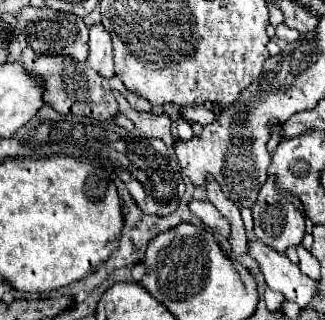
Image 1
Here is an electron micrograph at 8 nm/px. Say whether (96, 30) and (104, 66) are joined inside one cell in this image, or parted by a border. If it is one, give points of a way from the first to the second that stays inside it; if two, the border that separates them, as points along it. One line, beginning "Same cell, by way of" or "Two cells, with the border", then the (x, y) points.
Same cell, by way of (99, 48)

